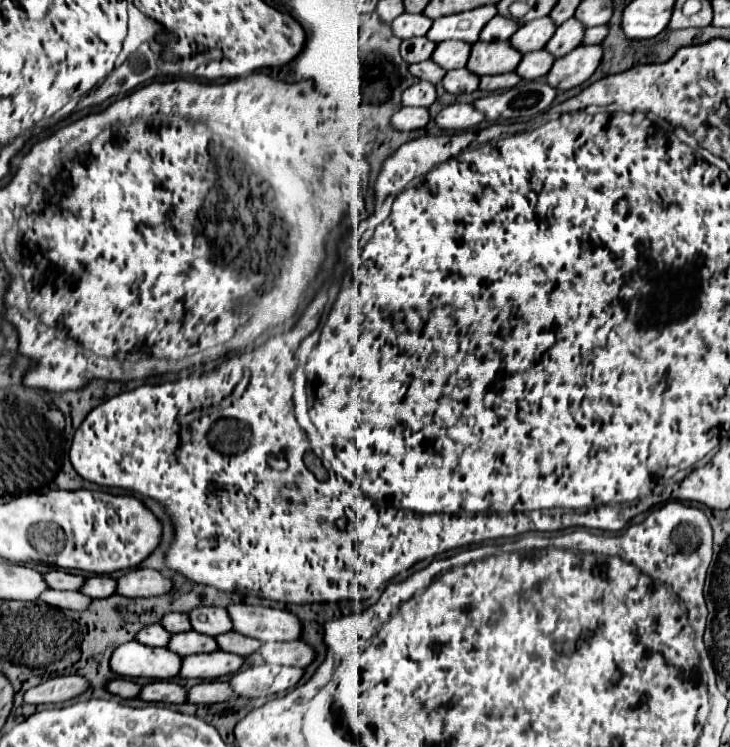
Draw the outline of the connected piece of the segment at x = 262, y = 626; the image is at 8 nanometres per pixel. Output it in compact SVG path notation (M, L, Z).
M229 605L233 631L259 641L293 641L301 635L299 619L283 609L259 605Z

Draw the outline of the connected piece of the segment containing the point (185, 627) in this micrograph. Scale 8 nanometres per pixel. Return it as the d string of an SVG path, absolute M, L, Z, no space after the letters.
M167 613L167 615L163 615L163 619L159 623L171 633L181 633L181 631L189 631L191 629L189 617L185 613Z

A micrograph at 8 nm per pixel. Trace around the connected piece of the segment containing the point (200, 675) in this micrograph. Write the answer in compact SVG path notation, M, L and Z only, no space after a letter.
M213 651L213 653L199 653L199 655L187 655L183 657L179 677L185 679L217 679L229 673L235 673L243 663L243 657L225 653L225 651Z

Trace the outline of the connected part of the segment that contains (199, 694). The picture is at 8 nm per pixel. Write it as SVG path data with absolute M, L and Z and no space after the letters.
M203 681L187 689L187 703L221 703L233 697L233 691L223 681Z

